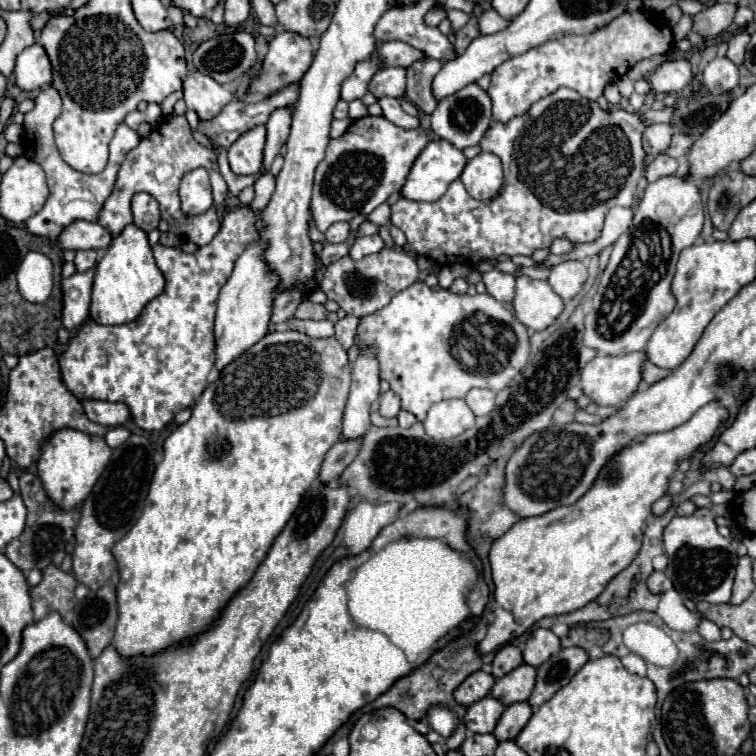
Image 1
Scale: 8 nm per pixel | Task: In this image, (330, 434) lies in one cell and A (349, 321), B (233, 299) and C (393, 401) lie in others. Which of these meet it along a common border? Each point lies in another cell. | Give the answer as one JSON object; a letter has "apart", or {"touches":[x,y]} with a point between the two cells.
{"A":{"touches":[341,345]},"B":{"touches":[243,352]},"C":"apart"}

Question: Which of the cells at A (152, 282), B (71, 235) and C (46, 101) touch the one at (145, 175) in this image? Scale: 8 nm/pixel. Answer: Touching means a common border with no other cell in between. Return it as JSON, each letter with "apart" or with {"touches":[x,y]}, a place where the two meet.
{"A":{"touches":[123,229]},"B":{"touches":[106,227]},"C":{"touches":[116,179]}}

